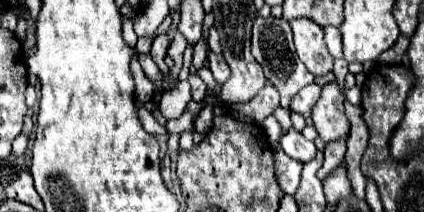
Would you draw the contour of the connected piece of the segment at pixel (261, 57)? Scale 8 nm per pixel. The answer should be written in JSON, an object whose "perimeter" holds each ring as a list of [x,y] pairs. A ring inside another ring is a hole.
{"perimeter":[[[256,17],[254,25],[252,25],[252,55],[254,59],[262,65],[266,79],[278,89],[280,93],[280,105],[284,109],[290,107],[290,99],[306,85],[310,85],[316,75],[312,75],[304,63],[300,63],[294,43],[292,43],[292,29],[288,25],[288,21],[284,19],[276,19],[276,17]]]}

